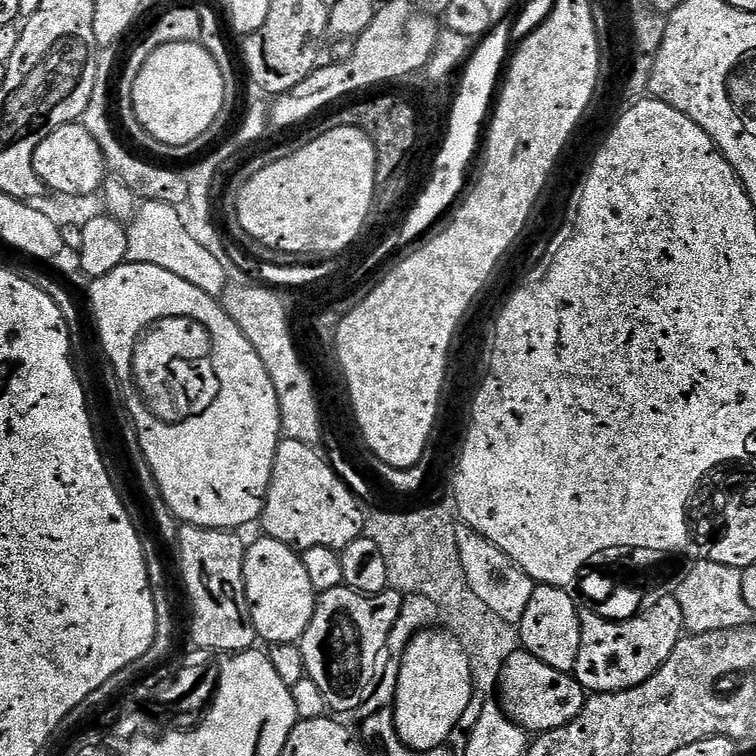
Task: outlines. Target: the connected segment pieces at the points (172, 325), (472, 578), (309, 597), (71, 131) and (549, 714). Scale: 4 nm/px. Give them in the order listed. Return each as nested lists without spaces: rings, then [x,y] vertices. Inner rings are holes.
[[[172,316],[168,324],[164,324],[164,320],[152,320],[152,324],[132,340],[132,348],[136,348],[136,352],[132,352],[132,384],[136,384],[136,392],[144,392],[144,396],[148,396],[148,412],[156,412],[156,408],[164,412],[164,416],[152,416],[152,420],[164,420],[164,424],[204,420],[204,364],[196,360],[196,380],[192,380],[192,376],[188,376],[188,372],[192,372],[192,360],[184,364],[184,356],[180,356],[176,376],[168,380],[168,372],[172,372],[172,368],[168,368],[168,360],[164,360],[164,348],[172,352],[172,344],[176,344],[176,352],[180,352],[180,348],[188,344],[188,336],[196,340],[196,332],[204,336],[204,328],[196,328],[196,320],[188,320],[188,316]],[[156,348],[160,348],[160,352],[156,352]],[[156,356],[160,356],[160,360],[156,360]],[[156,400],[164,400],[164,404],[156,404]]]
[[[467,526],[457,527],[456,537],[464,573],[474,594],[478,594],[481,602],[501,621],[519,622],[522,614],[526,614],[526,602],[530,602],[534,581],[522,569],[516,567],[505,552],[498,550],[498,546],[494,546],[474,529]]]
[[[271,538],[247,545],[244,553],[244,589],[248,613],[261,641],[295,645],[310,626],[318,593],[310,586],[306,566],[297,549]]]
[[[83,123],[67,124],[54,134],[50,134],[34,150],[34,170],[44,183],[45,189],[62,194],[97,195],[103,189],[106,181],[106,161],[98,142],[85,130]]]
[[[517,650],[504,664],[504,673],[500,676],[499,703],[529,733],[539,734],[566,726],[578,718],[585,699],[585,690],[572,672],[554,670],[554,666],[546,666],[546,662],[526,651]]]

